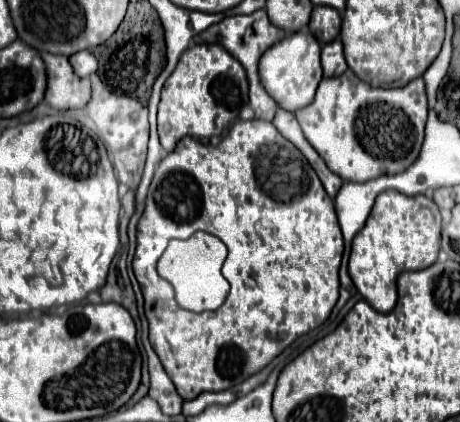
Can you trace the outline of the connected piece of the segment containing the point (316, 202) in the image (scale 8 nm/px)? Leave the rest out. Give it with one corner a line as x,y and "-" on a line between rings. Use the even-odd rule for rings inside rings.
250,119
250,121
236,121
230,127
230,133
224,137
224,141
220,141
218,145
202,145
200,141
192,139
192,137
184,137
178,141
178,145
174,147
174,151
170,151
160,165
154,171
150,189
148,189
148,197
146,197
146,207
144,213
138,221
138,233
136,233
138,245
136,245
136,255
132,261
132,269
134,275
140,283
142,295
144,295
144,311
146,311
146,319
150,325
150,343
154,347
154,351
158,353
168,377
172,379
178,395
182,399
194,399
196,395
200,395
202,391
224,391
230,389
238,383
242,383
244,379
248,379
250,375
254,375
256,371
260,371
262,367
266,367
276,355
280,355
292,341
296,341
300,335
316,329
320,323
324,323
332,311
332,307
338,301
338,269
340,269
340,261
342,261
342,253
344,253
344,243
342,243
342,233
338,231
338,221
336,221
336,211
334,211
334,203
332,199
326,195
318,175
314,173
314,169
310,167
310,163
306,161
306,157
288,141
284,139
276,127
270,121
264,119
-
196,231
206,231
216,235
218,239
222,239
228,247
228,257
226,257
226,279
230,283
230,295
226,299
226,303
218,309
218,311
204,311
204,313
192,313
186,311
182,307
178,307
172,287
160,279
160,275
156,275
156,261
162,255
162,251
166,249
170,239
186,239
190,235
194,235

